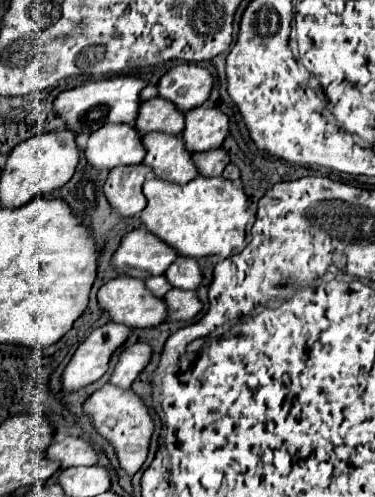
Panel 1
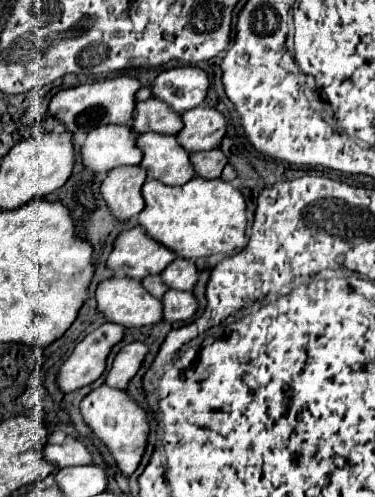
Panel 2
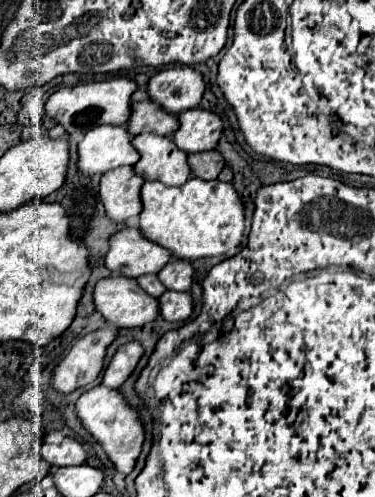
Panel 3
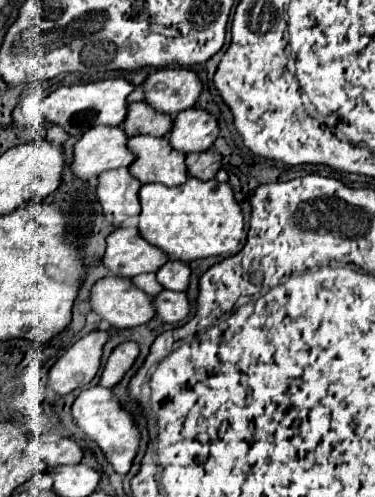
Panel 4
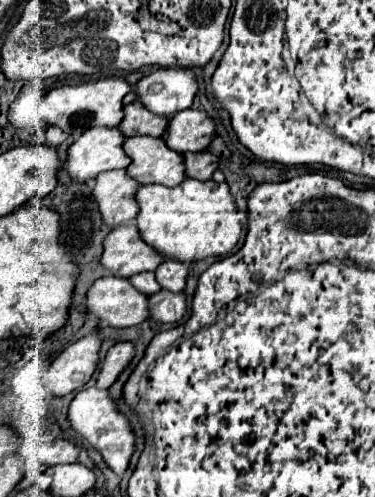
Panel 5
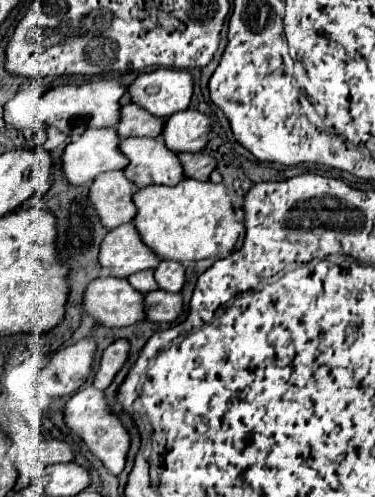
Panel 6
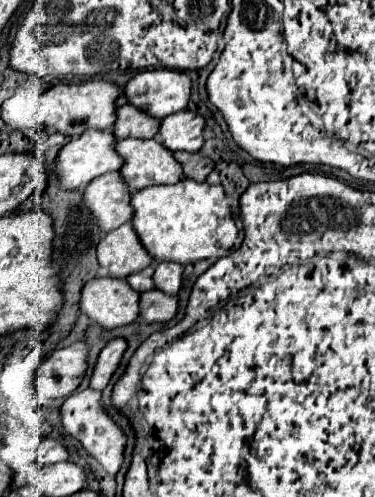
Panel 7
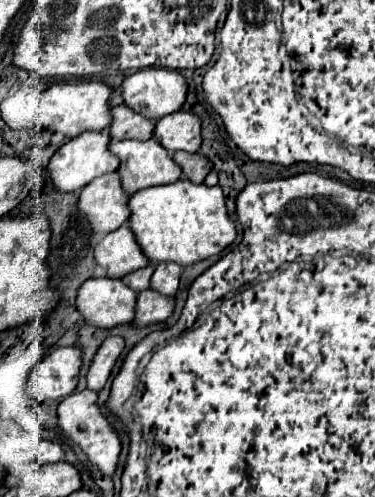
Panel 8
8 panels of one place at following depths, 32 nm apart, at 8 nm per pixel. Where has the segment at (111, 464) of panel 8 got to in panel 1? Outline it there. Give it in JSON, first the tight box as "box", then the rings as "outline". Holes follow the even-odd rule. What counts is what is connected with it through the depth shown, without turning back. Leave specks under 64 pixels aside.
{"box":[84,384,154,476],"outline":[[[106,384],[88,398],[88,402],[84,404],[84,412],[92,418],[100,436],[104,436],[114,446],[120,466],[130,476],[134,476],[148,458],[148,448],[150,448],[152,434],[154,434],[154,420],[144,400],[134,390],[124,390],[124,388]]]}

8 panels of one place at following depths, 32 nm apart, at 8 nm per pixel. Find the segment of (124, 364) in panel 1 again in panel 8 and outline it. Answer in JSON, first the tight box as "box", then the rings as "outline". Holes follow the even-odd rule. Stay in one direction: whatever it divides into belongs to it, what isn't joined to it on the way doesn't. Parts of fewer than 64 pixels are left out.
{"box":[86,336,124,392],"outline":[[[110,336],[110,338],[104,340],[104,344],[96,352],[96,356],[92,360],[92,366],[88,370],[88,376],[86,376],[90,390],[100,392],[106,386],[106,382],[110,378],[110,372],[116,364],[118,356],[122,354],[122,350],[124,350],[124,340],[120,336]]]}

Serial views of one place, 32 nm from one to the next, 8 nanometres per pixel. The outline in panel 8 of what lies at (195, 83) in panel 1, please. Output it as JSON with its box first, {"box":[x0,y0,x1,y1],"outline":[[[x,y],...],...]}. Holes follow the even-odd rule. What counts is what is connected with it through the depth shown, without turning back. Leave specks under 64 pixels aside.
{"box":[122,68,188,120],"outline":[[[162,68],[140,70],[132,76],[128,76],[122,84],[124,104],[152,120],[160,120],[166,114],[178,112],[182,108],[182,104],[186,102],[186,94],[188,94],[188,80],[176,70],[162,70]]]}

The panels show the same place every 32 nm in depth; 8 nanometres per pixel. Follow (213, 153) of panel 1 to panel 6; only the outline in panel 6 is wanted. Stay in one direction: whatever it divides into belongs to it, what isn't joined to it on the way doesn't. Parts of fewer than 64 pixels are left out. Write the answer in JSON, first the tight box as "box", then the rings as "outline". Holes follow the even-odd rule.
{"box":[178,152,216,182],"outline":[[[182,152],[182,154],[178,154],[178,158],[180,158],[182,166],[184,166],[184,176],[196,178],[200,182],[208,180],[212,170],[216,168],[216,160],[206,152],[198,152],[198,154]]]}

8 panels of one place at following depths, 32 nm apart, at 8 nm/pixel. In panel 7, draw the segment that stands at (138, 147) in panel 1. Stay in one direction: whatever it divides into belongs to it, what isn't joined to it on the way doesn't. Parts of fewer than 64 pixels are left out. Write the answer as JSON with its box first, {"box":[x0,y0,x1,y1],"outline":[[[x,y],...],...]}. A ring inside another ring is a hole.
{"box":[56,130,124,190],"outline":[[[86,130],[80,138],[70,140],[56,158],[56,174],[60,178],[60,184],[68,190],[88,186],[96,176],[112,170],[120,170],[124,166],[124,158],[114,150],[116,136],[112,136],[112,130]]]}

